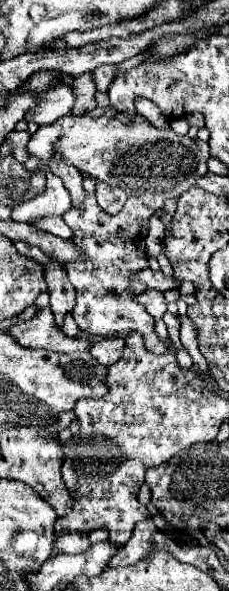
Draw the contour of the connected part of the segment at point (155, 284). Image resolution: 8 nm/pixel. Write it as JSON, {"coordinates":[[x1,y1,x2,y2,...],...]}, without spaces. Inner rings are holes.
{"coordinates":[[141,269,141,271,133,273,131,279,133,279,133,281,141,281,141,283,145,283,147,287,159,289,159,291,169,291,169,289,179,287,179,281,167,279,161,271,151,271,151,269]]}

